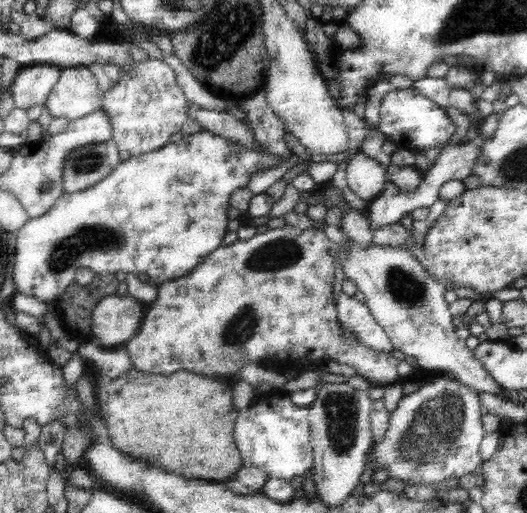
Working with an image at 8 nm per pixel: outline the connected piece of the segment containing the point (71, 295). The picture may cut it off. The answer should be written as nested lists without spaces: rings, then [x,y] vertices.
[[[95,274],[86,286],[72,282],[55,301],[60,324],[66,334],[77,339],[91,339],[91,314],[98,301],[117,292],[114,274]]]

